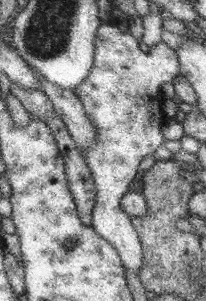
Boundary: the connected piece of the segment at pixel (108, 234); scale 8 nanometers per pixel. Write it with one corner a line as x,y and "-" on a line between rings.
111,19
108,23
99,22
91,71
71,89
81,100
87,118
97,128
95,145
83,151
95,179
97,194
92,226
102,238
120,250
125,269
138,274
144,265
143,242
120,201
133,183
141,161
163,143
161,85
180,74
180,63
175,50
161,45
143,53
137,38
129,31
122,33

